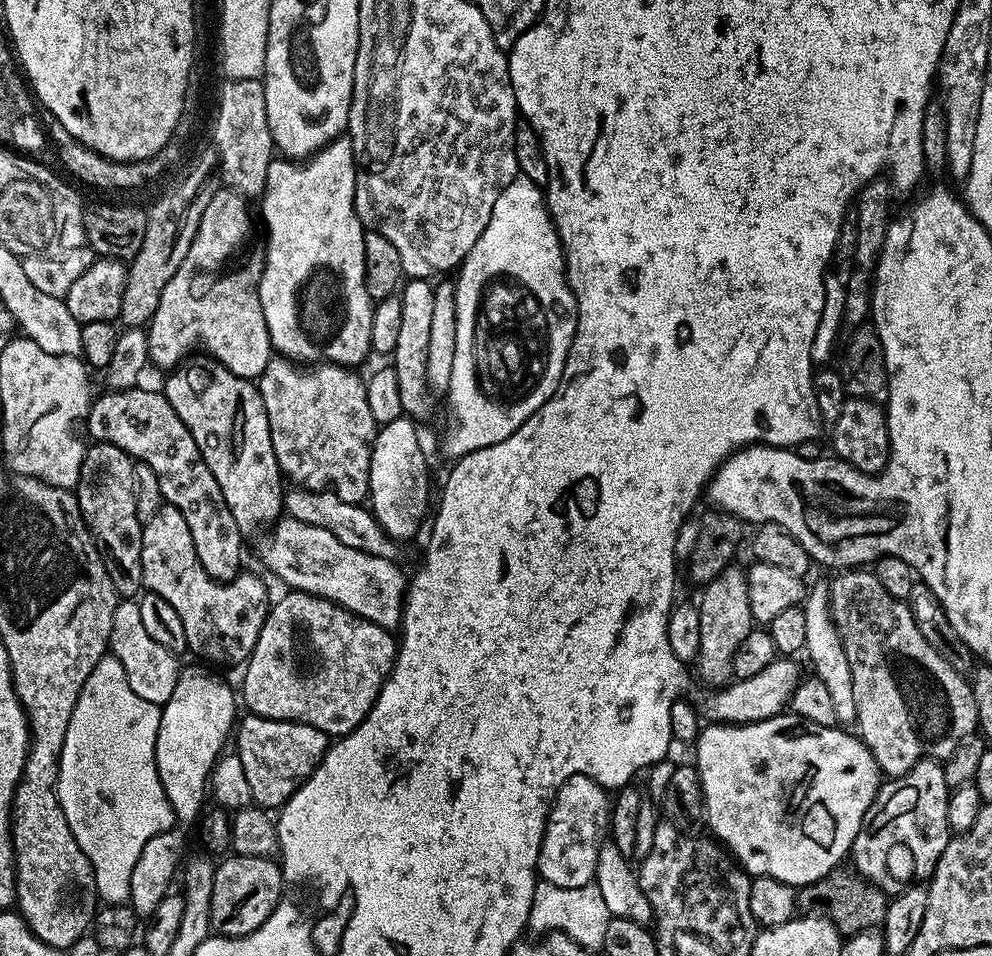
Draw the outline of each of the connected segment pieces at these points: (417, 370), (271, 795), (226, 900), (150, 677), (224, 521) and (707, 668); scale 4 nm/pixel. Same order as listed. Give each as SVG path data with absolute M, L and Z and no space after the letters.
M409 279L399 293L402 302L402 326L398 334L398 346L390 354L391 367L398 374L398 390L402 393L404 416L422 422L432 412L433 393L428 387L426 360L430 342L430 321L434 311L434 288L429 281Z
M251 714L245 717L234 732L234 754L242 762L242 770L246 770L253 801L265 810L279 809L320 765L330 747L330 738L314 726L295 724L293 720L271 720Z
M232 854L224 859L217 863L214 874L209 914L211 931L220 938L248 936L258 930L258 926L262 926L262 922L266 922L278 906L280 895L284 892L284 873L281 865L267 856Z
M124 598L117 603L108 642L111 655L122 662L122 670L126 670L130 688L140 698L146 698L146 702L163 706L174 693L182 664L181 661L176 661L179 660L177 653L166 650L166 646L158 646L158 642L154 642L154 638L146 634L142 626L140 606L135 599Z
M144 386L135 388L126 388L123 390L108 390L105 391L105 396L97 395L92 401L91 408L88 409L86 417L86 425L88 424L88 432L92 435L91 439L96 442L104 442L118 446L124 452L127 452L133 460L150 466L150 470L154 470L154 474L158 478L158 486L162 486L162 494L165 501L172 504L180 511L182 518L186 518L186 526L190 526L190 538L194 538L194 550L198 550L198 560L202 562L202 568L215 580L221 582L230 582L234 577L241 575L240 559L244 556L244 540L242 537L242 529L238 526L238 522L234 522L234 514L230 514L230 506L226 506L226 498L222 498L222 490L218 486L218 482L214 478L214 474L210 470L210 466L206 466L206 462L202 458L202 454L198 450L198 446L194 442L194 438L190 434L190 430L182 422L182 418L178 418L178 414L174 410L174 406L170 406L170 402L164 397L163 391L147 392Z
M729 566L718 574L708 584L703 585L704 592L698 599L700 610L700 625L702 626L702 642L698 642L698 654L694 661L694 672L700 675L704 684L716 684L724 686L733 679L732 663L734 662L734 650L750 634L754 627L752 618L752 606L748 593L748 577L745 569L737 566Z

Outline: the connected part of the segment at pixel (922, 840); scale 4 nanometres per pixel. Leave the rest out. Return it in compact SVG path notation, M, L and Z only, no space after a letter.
M931 758L920 760L905 776L897 776L881 783L880 801L875 805L871 815L865 819L864 827L852 843L850 860L856 863L853 864L855 871L877 886L885 886L884 884L890 883L891 880L897 880L900 886L909 882L931 880L932 873L936 871L936 864L940 861L940 856L946 850L950 839L946 818L949 795L950 789L946 786L943 763Z

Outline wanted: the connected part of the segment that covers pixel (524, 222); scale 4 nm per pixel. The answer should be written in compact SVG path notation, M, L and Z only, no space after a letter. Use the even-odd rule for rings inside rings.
M517 175L504 187L502 194L498 194L498 202L494 202L494 210L490 214L490 222L486 222L482 238L474 242L455 276L454 371L450 373L446 399L456 415L457 424L444 436L444 452L451 458L465 456L510 438L510 434L514 434L514 430L518 430L518 426L522 426L522 422L526 422L532 412L539 410L556 393L564 373L566 358L570 354L578 326L578 306L568 285L568 273L564 270L564 249L560 246L560 236L556 233L556 225L552 223L541 185ZM493 272L516 272L516 276L524 276L524 280L528 280L528 284L540 292L540 300L544 300L544 308L548 308L548 320L552 320L552 364L548 364L548 376L544 376L544 384L540 384L540 388L530 390L530 394L511 402L491 400L487 391L480 387L476 366L473 313L477 308L476 297L480 284L484 284L484 276L492 276Z

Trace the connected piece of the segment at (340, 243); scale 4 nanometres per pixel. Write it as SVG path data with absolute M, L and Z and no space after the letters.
M334 138L303 162L274 158L270 170L266 170L263 200L268 236L266 232L260 301L273 349L297 362L360 366L356 364L372 352L370 326L374 301L366 290L366 229L356 213L356 160L352 156L352 141Z

